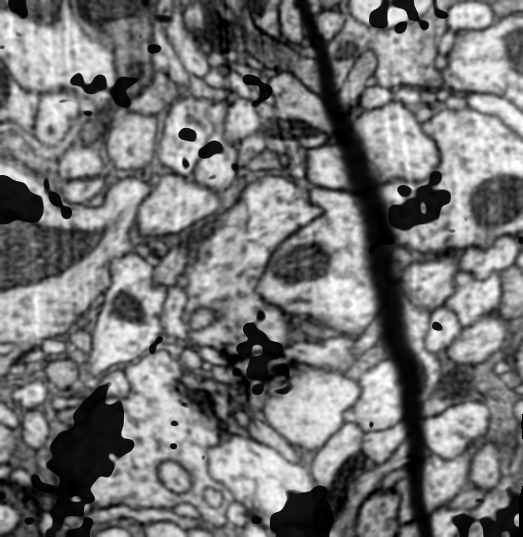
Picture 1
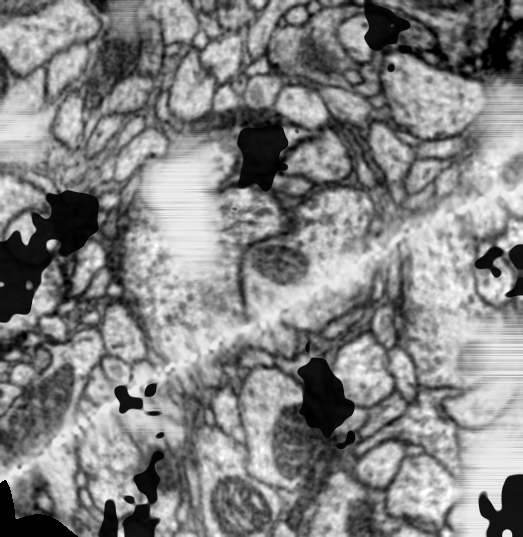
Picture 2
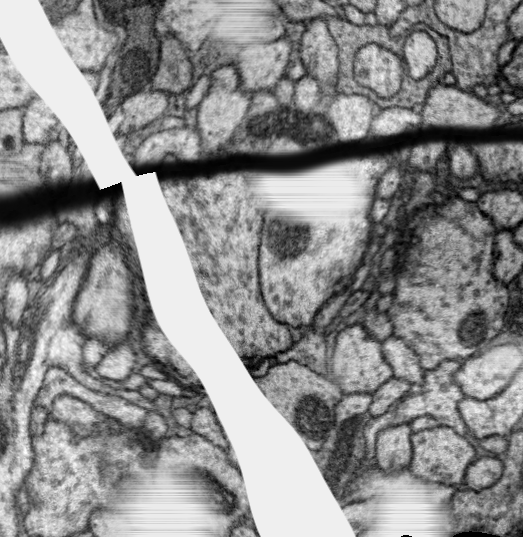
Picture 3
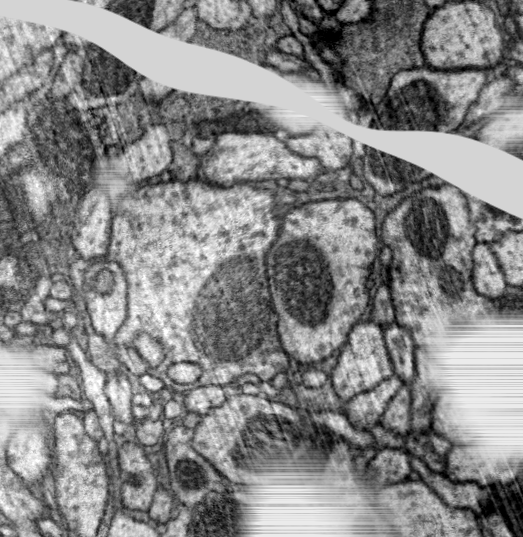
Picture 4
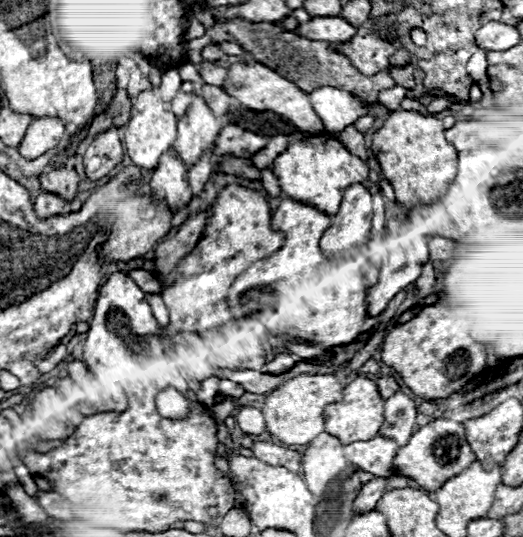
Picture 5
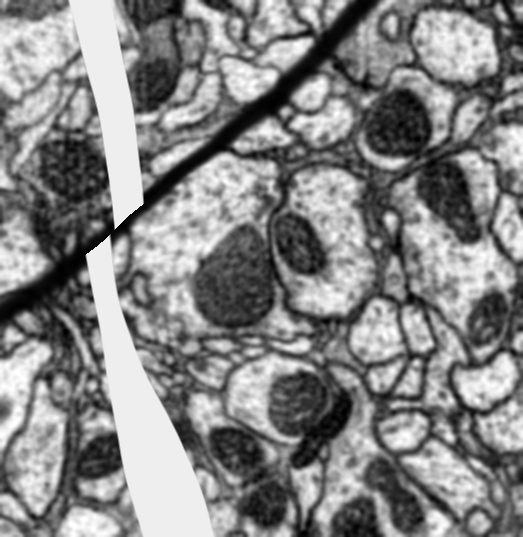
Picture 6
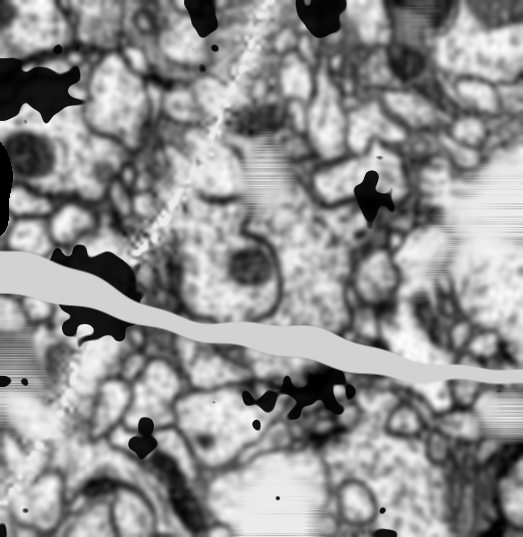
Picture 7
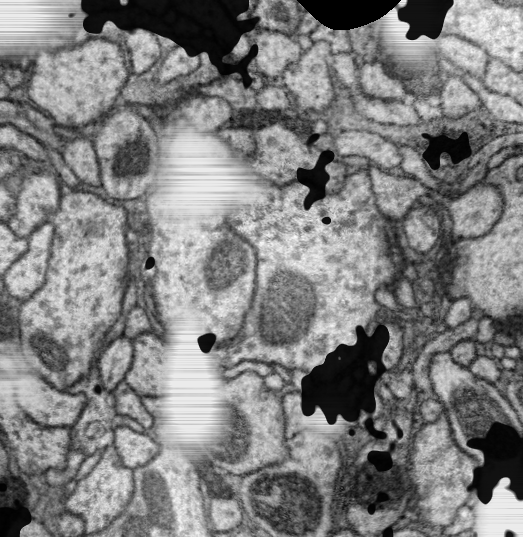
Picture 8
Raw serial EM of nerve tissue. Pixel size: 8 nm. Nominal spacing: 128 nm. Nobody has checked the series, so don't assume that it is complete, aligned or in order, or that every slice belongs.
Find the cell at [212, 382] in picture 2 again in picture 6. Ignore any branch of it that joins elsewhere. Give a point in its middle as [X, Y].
[221, 347]

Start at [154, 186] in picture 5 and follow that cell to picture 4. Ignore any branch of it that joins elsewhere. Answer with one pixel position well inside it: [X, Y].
[227, 11]

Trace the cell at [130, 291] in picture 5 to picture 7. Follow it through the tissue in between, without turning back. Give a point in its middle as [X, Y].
[410, 329]

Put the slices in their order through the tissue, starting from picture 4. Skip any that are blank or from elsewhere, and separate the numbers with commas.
4, 6, 8, 2, 3, 7, 1, 5

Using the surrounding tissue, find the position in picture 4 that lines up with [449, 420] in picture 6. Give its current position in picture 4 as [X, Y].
[426, 463]

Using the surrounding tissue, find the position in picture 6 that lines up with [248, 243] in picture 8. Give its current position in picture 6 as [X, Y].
[270, 218]

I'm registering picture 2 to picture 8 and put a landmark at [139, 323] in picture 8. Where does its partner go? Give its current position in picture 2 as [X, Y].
[385, 316]

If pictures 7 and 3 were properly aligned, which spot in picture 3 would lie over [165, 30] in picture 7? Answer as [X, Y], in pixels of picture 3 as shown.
[402, 59]

